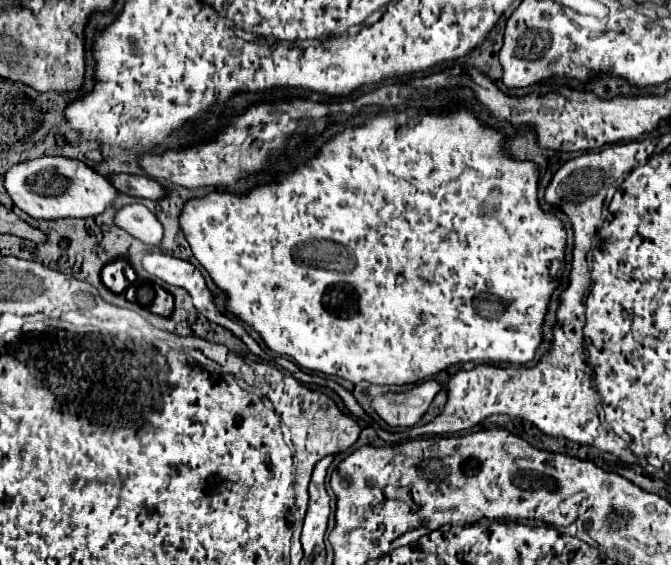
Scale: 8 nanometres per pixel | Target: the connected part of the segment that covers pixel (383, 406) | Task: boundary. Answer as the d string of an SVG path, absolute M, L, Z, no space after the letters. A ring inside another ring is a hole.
M430 379L408 392L400 392L400 394L388 392L376 396L372 400L372 408L388 426L402 426L402 428L414 426L428 410L432 398L438 394L432 382L436 384L435 380Z

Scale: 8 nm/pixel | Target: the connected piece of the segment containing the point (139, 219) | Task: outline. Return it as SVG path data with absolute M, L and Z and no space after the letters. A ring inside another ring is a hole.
M128 204L116 210L114 224L144 244L158 244L162 240L162 224L142 204Z

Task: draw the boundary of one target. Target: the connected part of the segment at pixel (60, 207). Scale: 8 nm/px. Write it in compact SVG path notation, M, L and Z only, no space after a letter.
M42 156L36 160L20 162L4 174L4 190L14 206L32 218L58 220L58 218L90 218L102 214L118 196L108 178L96 174L80 160L64 156Z

